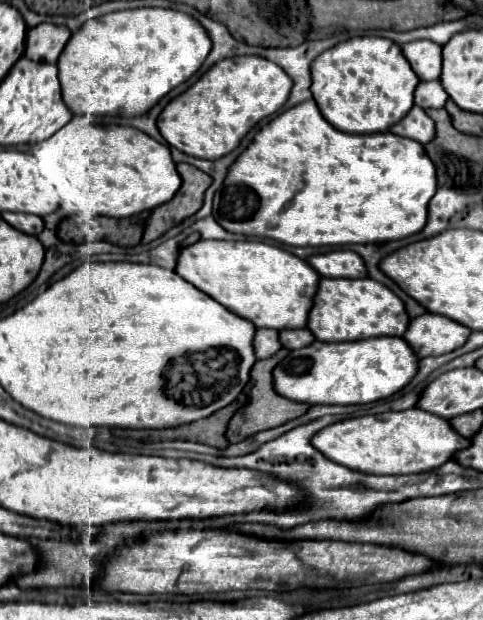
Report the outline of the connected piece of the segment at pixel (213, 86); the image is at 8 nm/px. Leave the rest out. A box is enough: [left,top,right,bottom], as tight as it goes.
[157,56,291,160]

